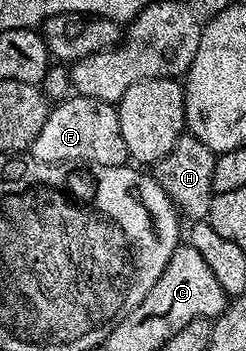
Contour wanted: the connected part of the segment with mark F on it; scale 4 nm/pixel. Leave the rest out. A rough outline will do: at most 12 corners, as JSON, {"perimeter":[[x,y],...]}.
{"perimeter":[[72,96],[48,109],[29,154],[126,166],[119,111]]}

